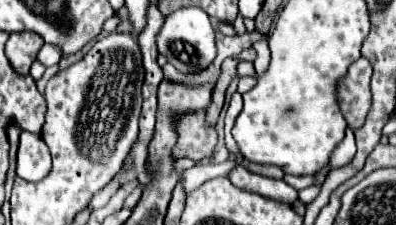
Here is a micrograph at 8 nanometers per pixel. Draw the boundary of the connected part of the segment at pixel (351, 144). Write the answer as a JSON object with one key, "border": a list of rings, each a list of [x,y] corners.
{"border":[[[347,129],[347,135],[345,139],[337,145],[337,149],[333,151],[333,157],[329,161],[331,167],[341,167],[341,165],[347,165],[355,155],[355,137],[353,137],[353,131]]]}

